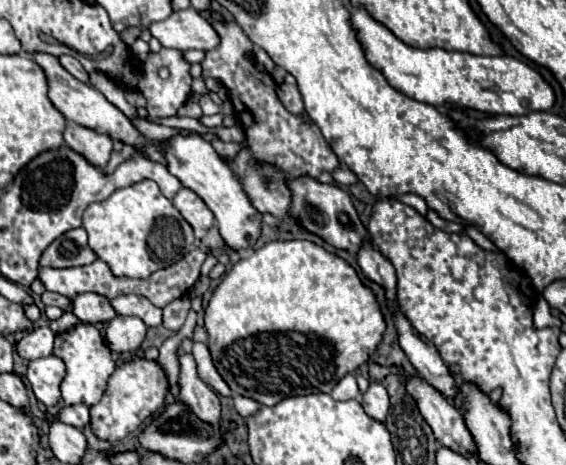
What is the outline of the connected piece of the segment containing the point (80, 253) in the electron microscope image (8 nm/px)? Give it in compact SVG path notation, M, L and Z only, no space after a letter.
M74 228L66 234L58 236L40 256L40 266L50 268L70 268L84 266L96 260L96 254L90 250L86 242L86 230Z

